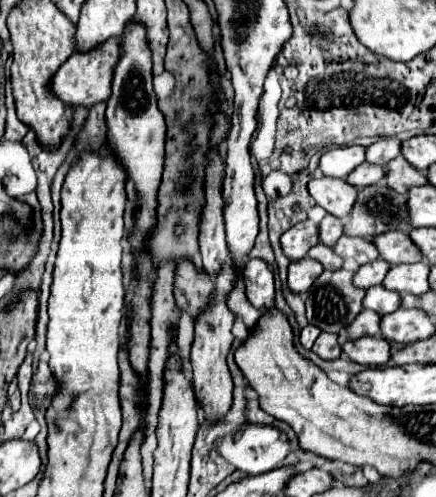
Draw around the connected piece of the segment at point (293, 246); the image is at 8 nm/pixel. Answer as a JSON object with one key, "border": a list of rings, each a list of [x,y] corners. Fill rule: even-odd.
{"border":[[[311,220],[295,224],[281,236],[281,248],[289,260],[301,260],[315,244],[319,244],[319,226]]]}

